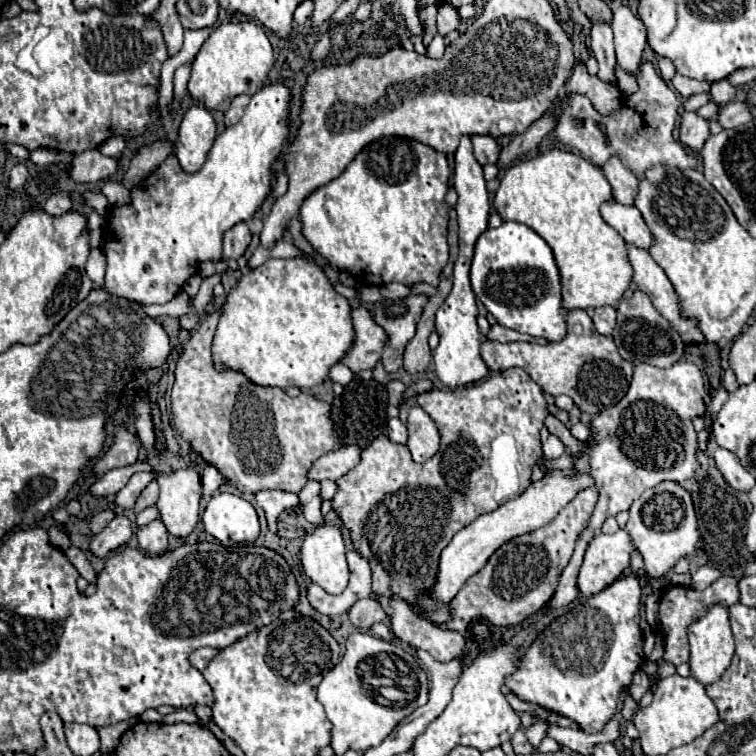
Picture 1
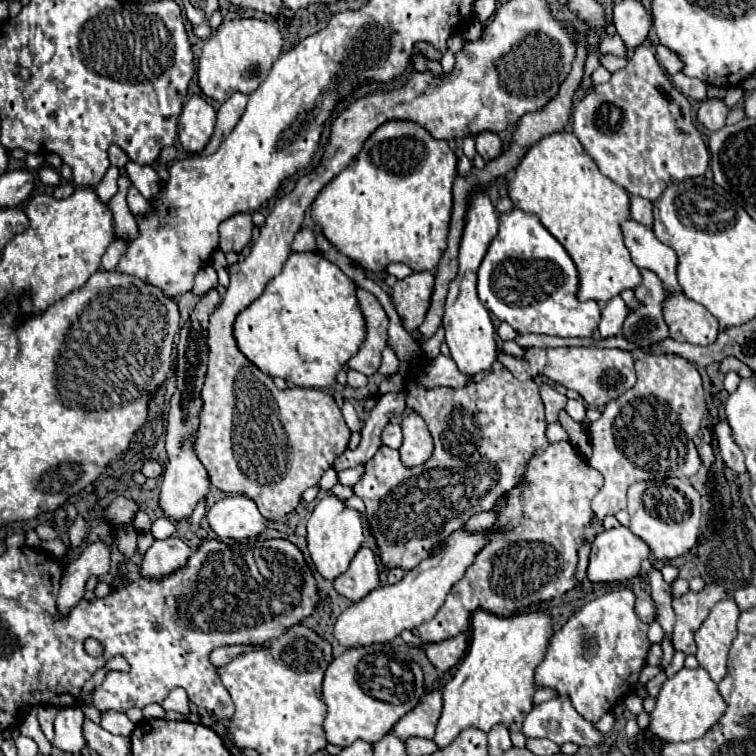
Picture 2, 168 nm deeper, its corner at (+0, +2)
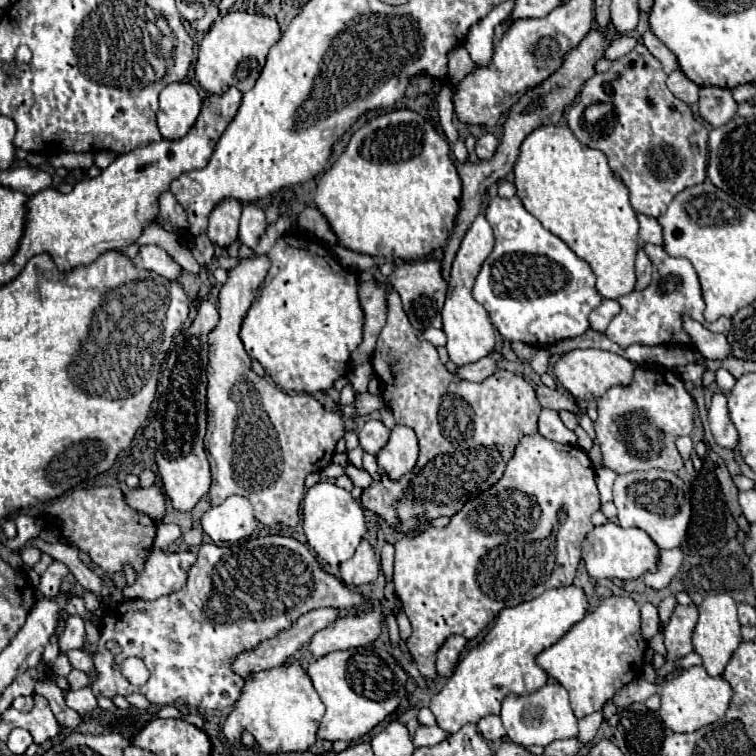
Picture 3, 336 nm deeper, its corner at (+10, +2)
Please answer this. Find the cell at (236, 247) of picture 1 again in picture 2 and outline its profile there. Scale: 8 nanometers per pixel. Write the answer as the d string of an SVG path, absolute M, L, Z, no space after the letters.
M235 214L219 226L219 248L223 252L229 250L241 252L251 240L251 232L253 232L251 214Z

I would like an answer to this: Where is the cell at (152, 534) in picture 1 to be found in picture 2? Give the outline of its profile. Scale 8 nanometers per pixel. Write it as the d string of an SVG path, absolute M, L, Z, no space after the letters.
M175 536L165 538L165 540L155 540L143 556L141 574L161 578L161 576L171 574L177 568L185 566L189 556L191 556L189 546Z

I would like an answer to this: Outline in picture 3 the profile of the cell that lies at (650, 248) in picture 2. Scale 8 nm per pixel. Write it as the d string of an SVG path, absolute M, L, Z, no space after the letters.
M645 244L645 252L653 262L653 280L645 290L637 290L619 297L621 312L611 320L609 328L605 330L607 338L613 340L617 346L627 348L631 344L643 346L691 346L693 342L689 334L683 330L683 318L689 316L713 332L727 334L729 326L733 324L731 318L719 318L717 322L707 322L703 318L705 302L701 296L701 286L695 268L685 258L669 256L661 246Z

